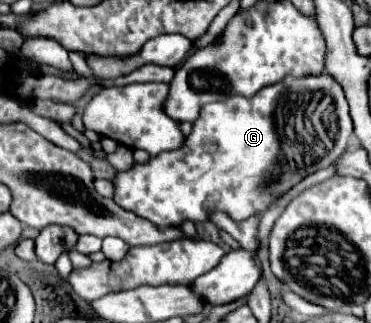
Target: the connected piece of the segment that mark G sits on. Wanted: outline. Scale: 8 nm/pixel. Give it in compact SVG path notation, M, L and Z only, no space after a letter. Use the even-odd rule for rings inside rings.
M332 76L284 78L282 82L264 86L264 90L256 92L252 98L232 96L224 102L202 106L200 116L192 124L192 132L184 140L182 148L162 152L146 164L132 164L132 168L116 172L112 178L114 202L136 216L150 220L156 228L178 228L184 220L204 222L212 212L224 212L234 222L242 222L266 212L274 200L294 188L308 174L334 164L344 154L350 134L352 118L348 114L348 102L340 84ZM326 96L332 98L332 102L326 102L334 106L332 116L328 116L330 112L324 112L318 118L322 126L312 126L312 130L308 130L310 138L316 138L318 144L326 142L326 148L322 148L318 158L304 170L288 170L280 182L268 182L283 154L274 122L276 110L282 108L284 114L294 114L294 118L314 122L312 114Z

